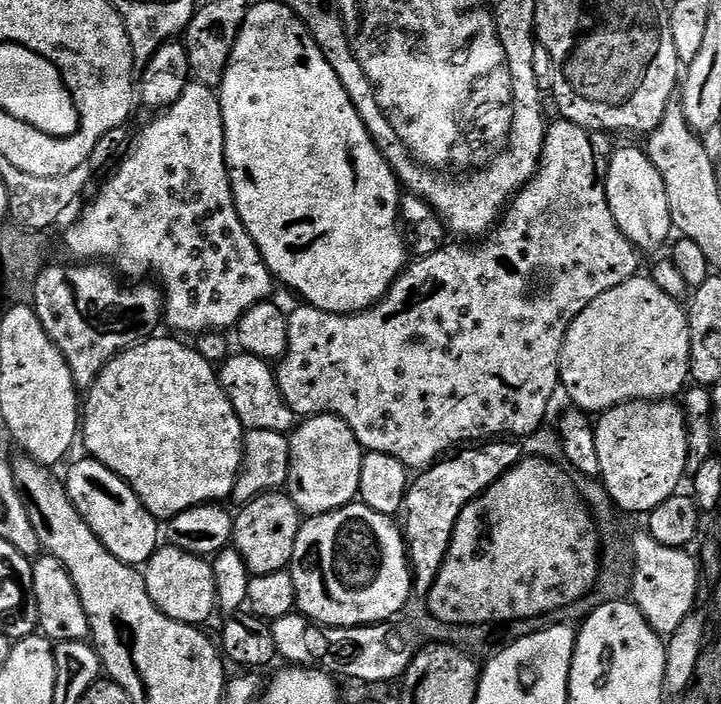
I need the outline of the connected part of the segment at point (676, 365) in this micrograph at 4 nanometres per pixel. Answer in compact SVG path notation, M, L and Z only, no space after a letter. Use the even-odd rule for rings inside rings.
M637 274L631 280L598 294L568 327L560 351L560 382L568 391L571 403L581 412L603 414L609 408L629 402L651 402L676 398L685 391L690 380L690 326L687 311L677 300L662 294L647 275Z

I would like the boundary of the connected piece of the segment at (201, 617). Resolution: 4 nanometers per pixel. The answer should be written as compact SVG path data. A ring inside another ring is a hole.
M160 546L143 565L142 575L156 608L180 624L204 626L218 612L215 570L203 556L195 556L171 546Z

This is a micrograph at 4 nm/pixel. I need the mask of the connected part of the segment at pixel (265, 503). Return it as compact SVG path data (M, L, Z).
M280 490L265 492L243 505L234 517L234 547L242 554L252 576L282 572L291 565L294 546L302 530L302 513L291 496Z

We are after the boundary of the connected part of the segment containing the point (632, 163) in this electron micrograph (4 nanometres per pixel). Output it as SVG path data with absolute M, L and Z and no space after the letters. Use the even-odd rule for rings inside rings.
M620 148L616 152L615 149L607 161L606 175L603 177L602 183L608 195L608 205L614 214L616 225L623 236L635 244L637 249L643 250L645 253L647 253L646 251L652 252L667 242L668 235L673 235L674 229L670 206L666 198L666 186L662 182L662 174L658 174L658 170L650 162L647 151L640 149L639 152L636 148Z

